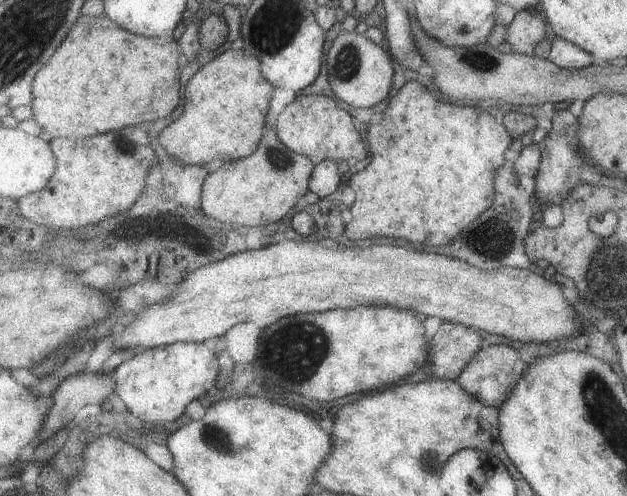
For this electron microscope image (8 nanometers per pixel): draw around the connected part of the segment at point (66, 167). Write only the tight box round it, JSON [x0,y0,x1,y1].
[18,123,160,228]

